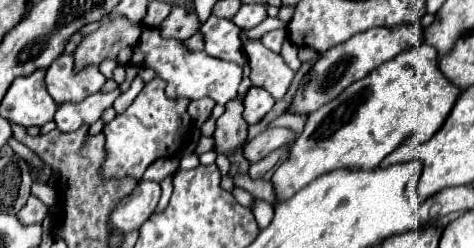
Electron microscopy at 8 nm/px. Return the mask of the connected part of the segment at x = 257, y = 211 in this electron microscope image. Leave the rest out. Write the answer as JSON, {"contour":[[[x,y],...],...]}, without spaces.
{"contour":[[[255,201],[253,215],[255,215],[255,221],[259,225],[259,231],[263,231],[273,219],[273,207],[269,203],[265,203],[265,201]]]}

